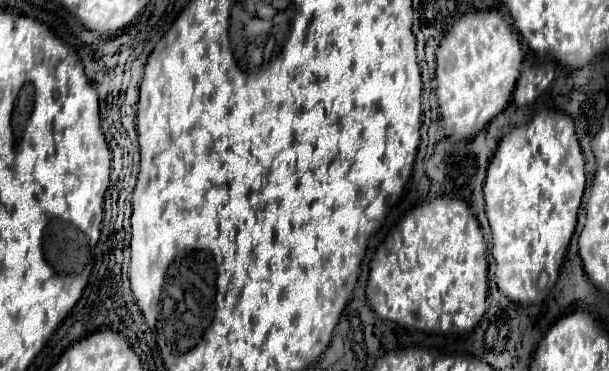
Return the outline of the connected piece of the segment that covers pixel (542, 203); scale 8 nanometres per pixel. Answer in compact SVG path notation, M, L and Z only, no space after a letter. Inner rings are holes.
M540 111L530 123L502 137L488 165L484 197L494 243L496 285L510 301L532 305L554 287L576 227L584 187L584 155L568 115Z

